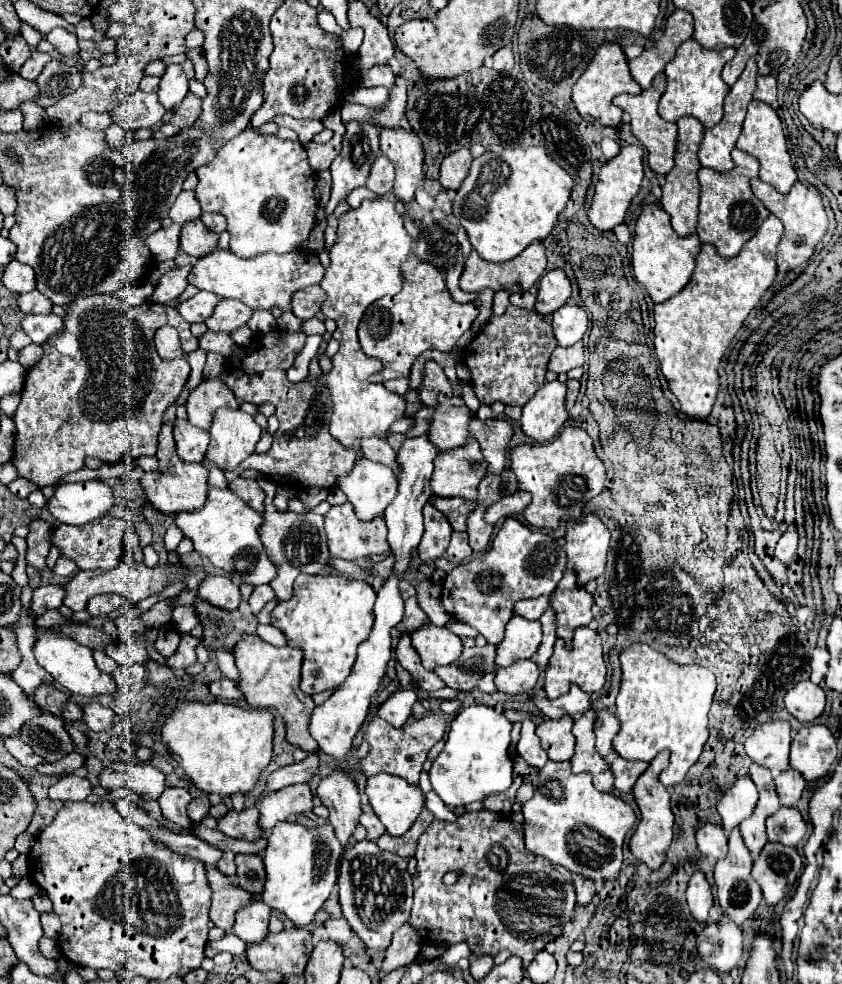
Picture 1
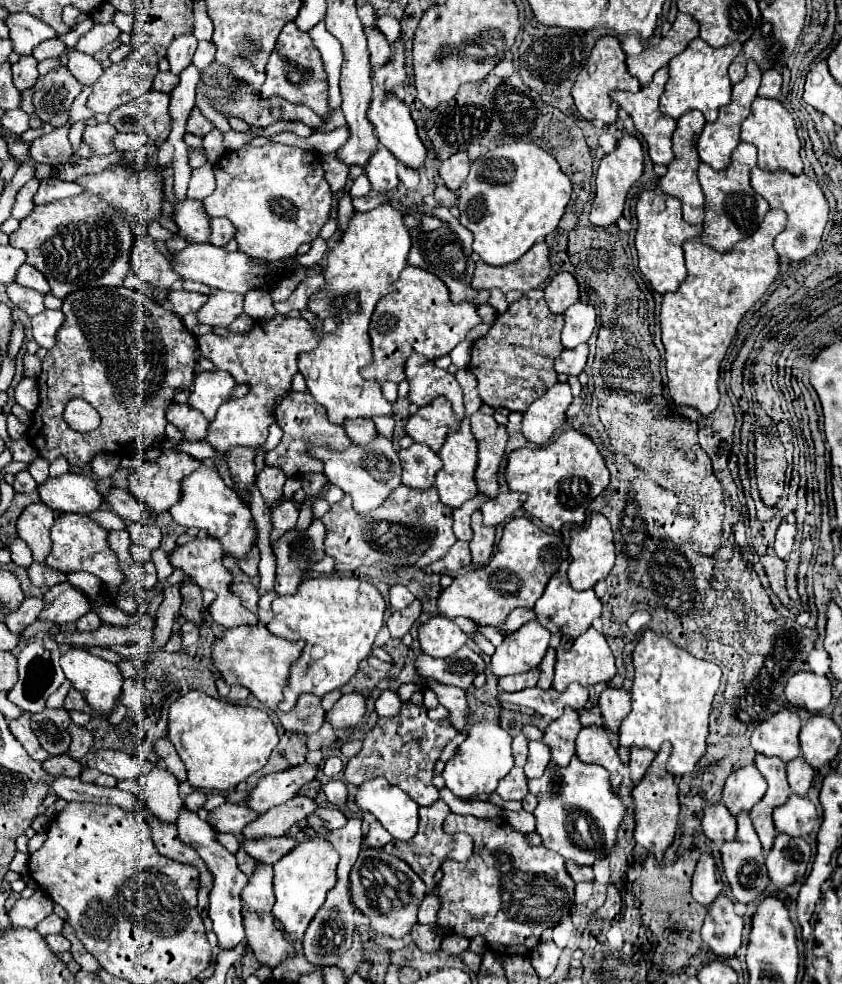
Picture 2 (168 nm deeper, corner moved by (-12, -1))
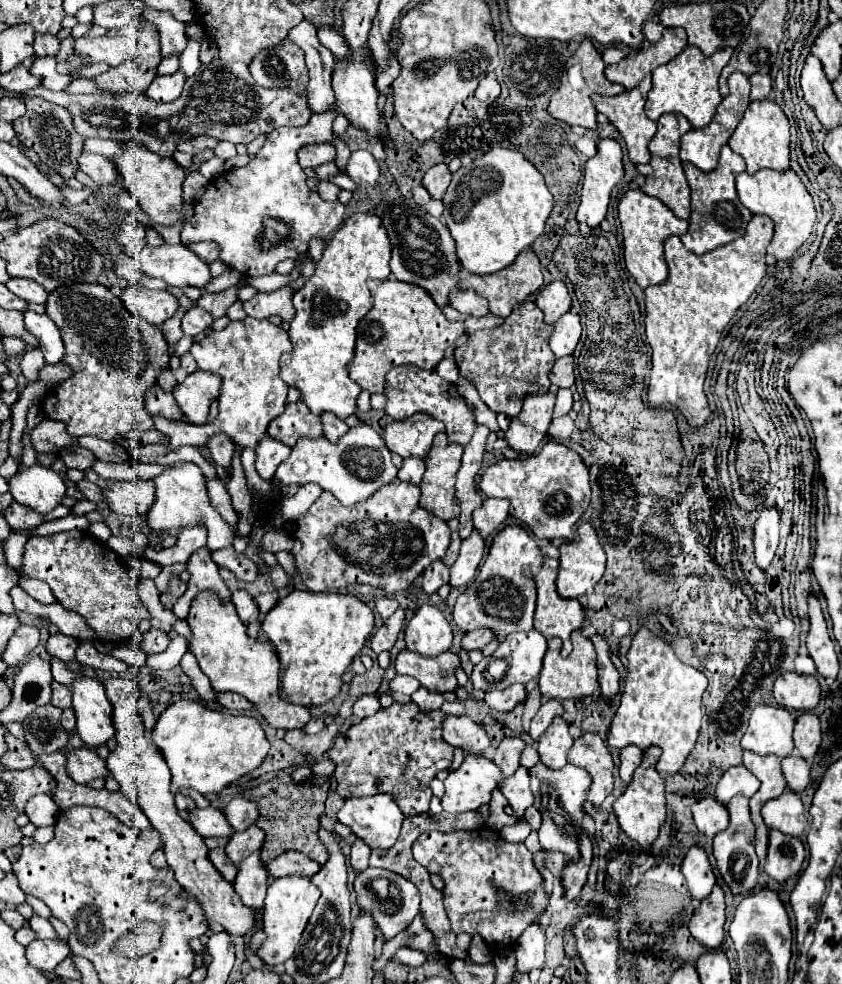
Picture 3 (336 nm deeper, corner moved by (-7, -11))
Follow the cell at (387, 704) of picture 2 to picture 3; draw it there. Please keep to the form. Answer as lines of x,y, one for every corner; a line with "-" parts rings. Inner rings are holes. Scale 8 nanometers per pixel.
364,695
364,697
360,697
358,701
356,701
356,705
354,705
354,715
358,715
358,717
370,717
370,715
374,715
374,713
378,713
382,709
382,705
380,705
380,701
378,701
378,697
376,695

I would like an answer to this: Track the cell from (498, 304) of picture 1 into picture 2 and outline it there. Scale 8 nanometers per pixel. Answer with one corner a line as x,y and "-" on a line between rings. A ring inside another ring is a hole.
489,289
489,301
487,301
497,313
505,313
507,311
507,301
505,295
499,289

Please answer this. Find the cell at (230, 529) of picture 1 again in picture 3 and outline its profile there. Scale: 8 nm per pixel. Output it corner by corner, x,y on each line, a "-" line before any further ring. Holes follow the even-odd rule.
176,463
170,471
154,477
154,483
158,485
158,501
154,501
154,507
150,507
148,511
148,525
154,531
172,531
172,529
180,531
184,527
206,527
208,547
212,551
218,551
234,543
234,529
212,507
204,481
206,481
204,473
194,463

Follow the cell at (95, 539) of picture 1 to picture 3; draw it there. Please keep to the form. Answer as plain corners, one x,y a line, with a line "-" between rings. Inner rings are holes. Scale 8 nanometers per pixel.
86,531
30,537
22,559
22,571
26,577
48,583
56,599
70,611
80,613
104,641
130,639
132,633
138,631
140,621
150,619
136,593
137,574
128,573
118,555

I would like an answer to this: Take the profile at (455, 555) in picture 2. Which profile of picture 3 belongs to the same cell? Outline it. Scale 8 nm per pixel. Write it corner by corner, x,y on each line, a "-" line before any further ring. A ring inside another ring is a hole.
434,561
430,567
426,567
422,575
422,589
426,593
436,593
442,585
450,583
450,567
442,561

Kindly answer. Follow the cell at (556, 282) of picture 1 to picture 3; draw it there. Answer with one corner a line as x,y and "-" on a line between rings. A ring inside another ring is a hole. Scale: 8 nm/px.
554,281
550,285
546,285
538,297
536,297
536,305
544,311
544,321
546,323
556,323
564,313
570,311
572,305
572,297
568,287
562,281

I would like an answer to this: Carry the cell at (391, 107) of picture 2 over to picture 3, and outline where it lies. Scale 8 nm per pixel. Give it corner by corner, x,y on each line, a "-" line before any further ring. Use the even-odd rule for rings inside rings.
336,61
334,75
332,75
332,87
334,87
334,93
336,93
336,105
342,111
342,115
354,127
362,127
368,133
370,139
380,139
386,145
390,145
388,127
386,127
386,121
384,121
384,113
378,107
380,93
376,89
374,75
368,71
366,63
360,63
360,61
342,61
342,63
338,63

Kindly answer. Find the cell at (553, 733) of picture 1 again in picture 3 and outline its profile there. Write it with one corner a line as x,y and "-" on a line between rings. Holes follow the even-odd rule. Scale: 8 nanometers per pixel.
554,717
552,725
538,739
540,761
550,769
562,769
568,761
568,751
572,747
572,737
568,733
568,723
562,717

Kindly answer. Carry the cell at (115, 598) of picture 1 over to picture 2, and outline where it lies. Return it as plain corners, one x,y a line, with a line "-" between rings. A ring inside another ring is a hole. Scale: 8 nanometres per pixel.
89,611
85,617
77,621
77,631
95,631
101,627
101,619
95,611

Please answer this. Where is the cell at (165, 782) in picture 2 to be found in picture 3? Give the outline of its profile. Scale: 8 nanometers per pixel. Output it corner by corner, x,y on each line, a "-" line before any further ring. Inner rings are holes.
110,677
104,681
108,699
114,707
114,727
116,727
116,741
118,747
110,753
106,759
108,769
112,777
120,783
120,791
140,805
140,809
150,819
152,827
160,833
164,843
164,853
168,859
168,865
176,873
176,881
188,891
202,907
204,915
210,921
220,923
232,937
246,937
248,933
256,933
256,911
250,911
250,907
242,905
238,899
238,893
234,891
234,885
218,873
218,869
208,859
208,847
204,839
194,831
194,827
184,821
178,815
178,809
174,805
174,793
170,791
170,769
166,767
164,757
158,753
154,743
146,739
144,725
138,713
138,689
130,679

